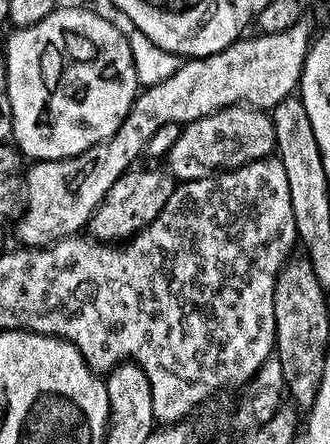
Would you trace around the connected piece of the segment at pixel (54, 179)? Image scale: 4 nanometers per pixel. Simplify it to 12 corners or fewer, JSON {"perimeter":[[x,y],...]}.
{"perimeter":[[312,32],[243,36],[145,86],[122,126],[24,173],[19,242],[81,234],[164,123],[299,88]]}

